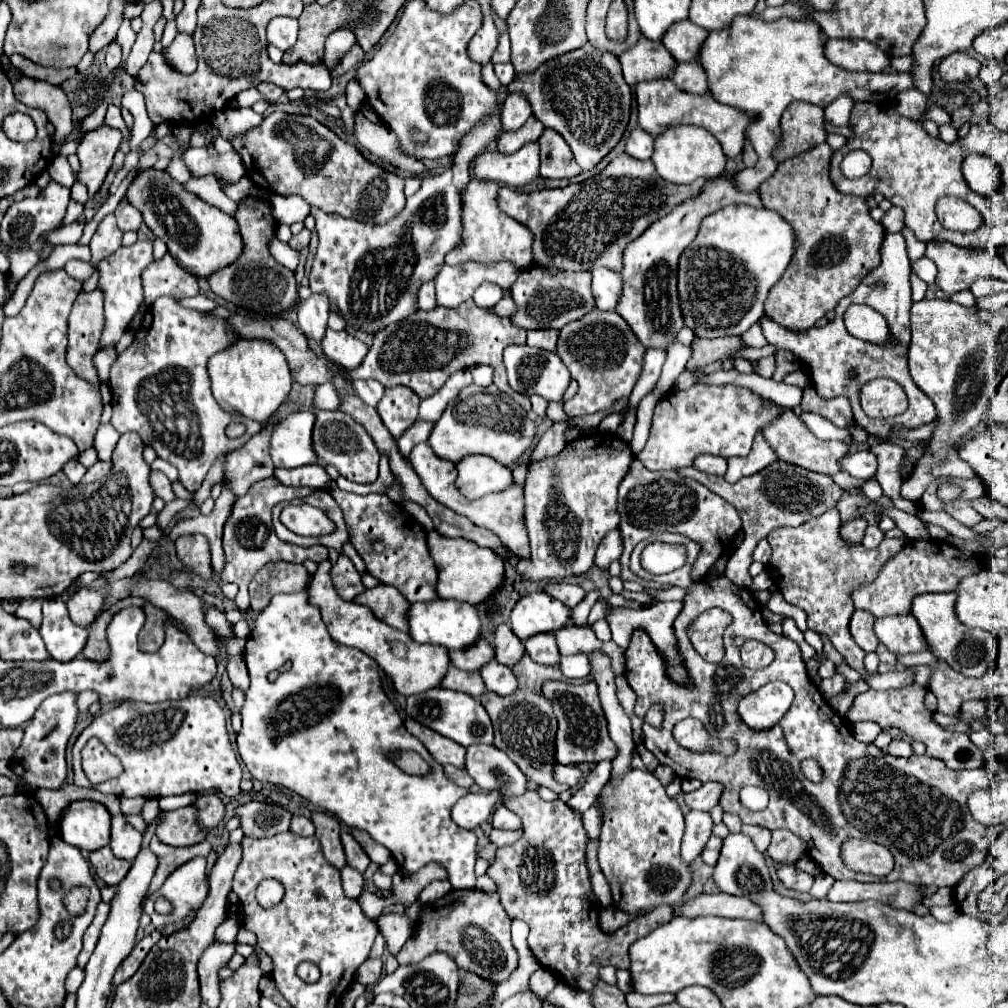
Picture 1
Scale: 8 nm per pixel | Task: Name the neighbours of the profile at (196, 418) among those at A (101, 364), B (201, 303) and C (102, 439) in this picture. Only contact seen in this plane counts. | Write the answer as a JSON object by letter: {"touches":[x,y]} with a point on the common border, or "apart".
{"A":{"touches":[110,368]},"B":{"touches":[191,308]},"C":{"touches":[115,428]}}

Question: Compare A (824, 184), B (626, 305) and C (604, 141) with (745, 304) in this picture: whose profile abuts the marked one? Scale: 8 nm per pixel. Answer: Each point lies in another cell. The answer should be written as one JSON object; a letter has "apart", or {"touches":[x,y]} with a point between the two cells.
{"A":{"touches":[793,254]},"B":{"touches":[692,241]},"C":"apart"}

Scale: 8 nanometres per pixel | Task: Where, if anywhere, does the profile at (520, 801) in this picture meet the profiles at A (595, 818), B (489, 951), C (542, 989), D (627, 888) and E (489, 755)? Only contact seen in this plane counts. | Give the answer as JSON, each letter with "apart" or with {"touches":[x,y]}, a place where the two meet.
{"A":{"touches":[584,827]},"B":{"touches":[503,906]},"C":{"touches":[550,972]},"D":{"touches":[655,908]},"E":{"touches":[515,794]}}

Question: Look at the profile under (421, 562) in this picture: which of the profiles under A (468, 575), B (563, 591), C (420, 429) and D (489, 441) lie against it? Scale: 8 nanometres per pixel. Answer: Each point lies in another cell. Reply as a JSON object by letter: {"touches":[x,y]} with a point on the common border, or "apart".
{"A":{"touches":[435,564]},"B":"apart","C":"apart","D":"apart"}

